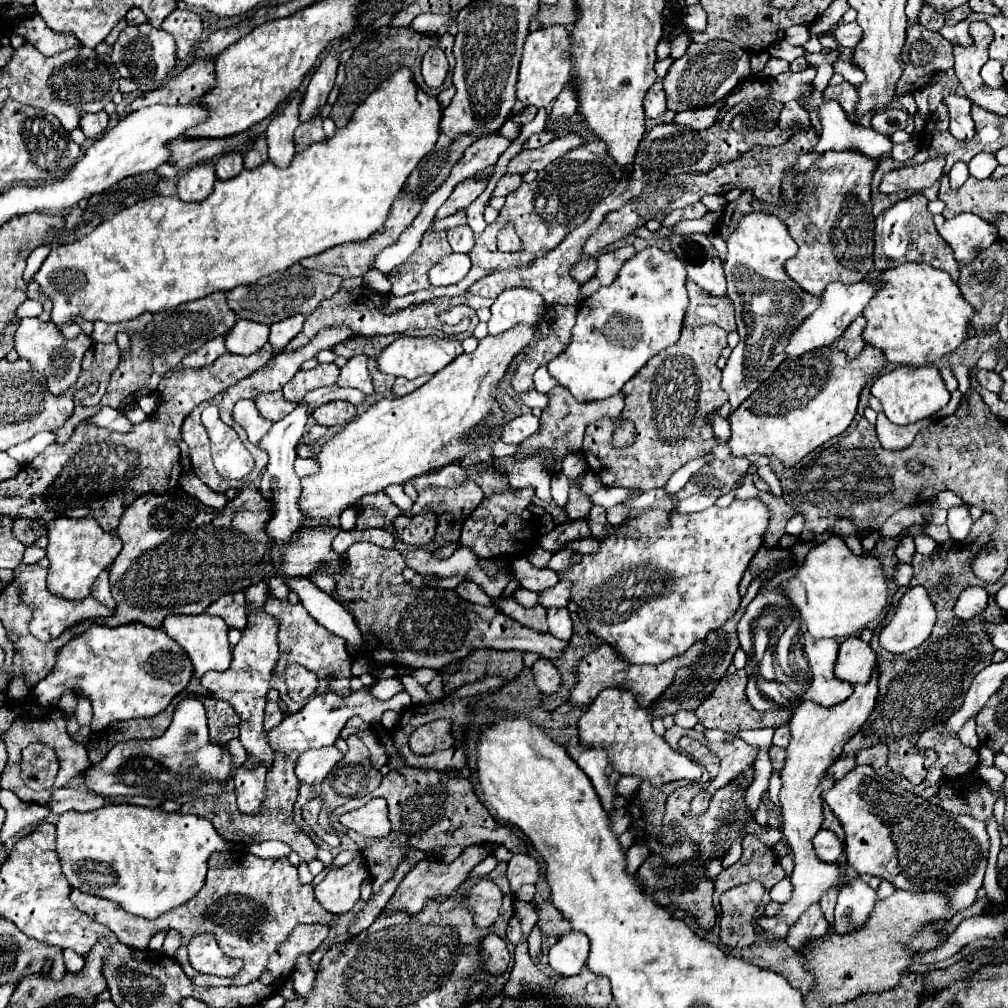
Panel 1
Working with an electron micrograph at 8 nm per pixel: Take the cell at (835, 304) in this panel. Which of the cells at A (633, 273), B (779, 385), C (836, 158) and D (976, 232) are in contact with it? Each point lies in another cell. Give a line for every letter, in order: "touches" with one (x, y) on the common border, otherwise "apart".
A: apart
B: touches (808, 351)
C: touches (843, 283)
D: apart

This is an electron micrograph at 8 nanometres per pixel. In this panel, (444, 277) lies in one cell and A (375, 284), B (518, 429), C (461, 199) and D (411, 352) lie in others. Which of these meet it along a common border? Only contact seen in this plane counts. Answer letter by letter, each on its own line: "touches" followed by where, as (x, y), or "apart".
A: apart
B: apart
C: apart
D: apart

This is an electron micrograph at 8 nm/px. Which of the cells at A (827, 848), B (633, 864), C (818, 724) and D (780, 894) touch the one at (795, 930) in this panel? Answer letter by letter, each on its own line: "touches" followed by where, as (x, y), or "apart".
A: apart
B: apart
C: touches (798, 918)
D: apart

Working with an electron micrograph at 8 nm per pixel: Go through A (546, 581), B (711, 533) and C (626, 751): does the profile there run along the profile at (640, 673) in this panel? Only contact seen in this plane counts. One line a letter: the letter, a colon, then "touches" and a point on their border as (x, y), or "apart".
A: apart
B: touches (647, 663)
C: touches (620, 688)

